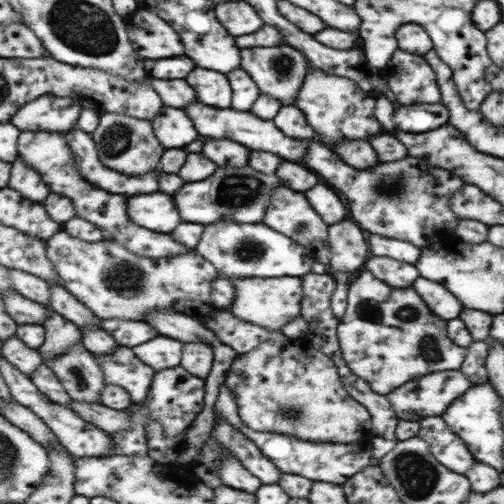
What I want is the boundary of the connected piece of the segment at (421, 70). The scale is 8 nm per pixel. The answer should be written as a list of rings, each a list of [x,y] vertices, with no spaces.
[[[397,48],[390,62],[388,62],[388,66],[384,68],[384,72],[388,75],[388,87],[401,105],[434,104],[441,99],[434,69],[428,64],[425,56]]]

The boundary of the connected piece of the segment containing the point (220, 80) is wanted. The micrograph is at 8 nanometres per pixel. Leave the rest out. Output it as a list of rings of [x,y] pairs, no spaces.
[[[194,68],[183,78],[194,90],[202,104],[230,108],[232,89],[227,76],[207,68]]]

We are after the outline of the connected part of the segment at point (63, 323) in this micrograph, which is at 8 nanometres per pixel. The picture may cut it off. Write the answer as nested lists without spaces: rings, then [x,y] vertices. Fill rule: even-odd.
[[[50,306],[48,309],[49,317],[43,322],[45,341],[38,348],[44,362],[62,356],[71,346],[81,343],[81,330],[77,324]]]

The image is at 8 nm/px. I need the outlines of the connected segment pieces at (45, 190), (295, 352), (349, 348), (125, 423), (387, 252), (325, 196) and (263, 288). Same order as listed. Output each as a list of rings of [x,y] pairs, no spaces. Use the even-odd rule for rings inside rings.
[[[20,158],[11,164],[7,188],[20,192],[26,199],[36,203],[44,202],[50,194],[48,186],[42,182],[42,176]]]
[[[305,339],[264,341],[256,345],[254,350],[238,354],[224,383],[235,396],[238,416],[242,423],[258,432],[294,435],[299,439],[315,443],[348,444],[368,437],[373,430],[371,415],[363,404],[346,392],[334,361],[305,343]]]
[[[365,270],[350,279],[347,307],[337,326],[339,345],[351,371],[370,383],[375,393],[387,395],[395,388],[427,374],[458,370],[464,362],[467,348],[454,344],[447,335],[447,320],[436,316],[422,297],[412,288],[393,288]]]
[[[72,400],[67,404],[80,419],[95,424],[104,432],[113,433],[123,431],[129,427],[130,415],[126,411],[113,410],[102,403],[85,403]]]
[[[367,234],[367,243],[371,256],[387,256],[406,264],[416,264],[421,255],[421,247],[408,244],[404,240],[396,240],[388,236]]]
[[[323,181],[304,192],[304,196],[327,225],[349,218],[347,206],[342,197]]]
[[[229,278],[235,289],[235,297],[229,310],[234,316],[246,322],[263,326],[268,330],[280,331],[293,318],[301,316],[303,290],[302,278]]]

